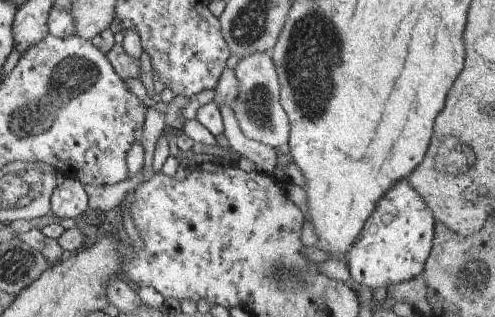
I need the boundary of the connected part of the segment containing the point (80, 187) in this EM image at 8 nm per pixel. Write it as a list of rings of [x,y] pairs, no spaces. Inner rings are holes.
[[[66,176],[62,184],[58,184],[50,198],[50,210],[59,218],[77,218],[88,208],[88,200],[84,184],[77,178]]]

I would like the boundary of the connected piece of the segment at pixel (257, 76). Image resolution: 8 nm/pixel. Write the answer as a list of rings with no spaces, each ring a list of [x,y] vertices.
[[[256,52],[240,59],[235,69],[238,80],[238,97],[232,104],[242,133],[250,140],[276,148],[287,143],[289,121],[279,102],[278,76],[270,52]]]

